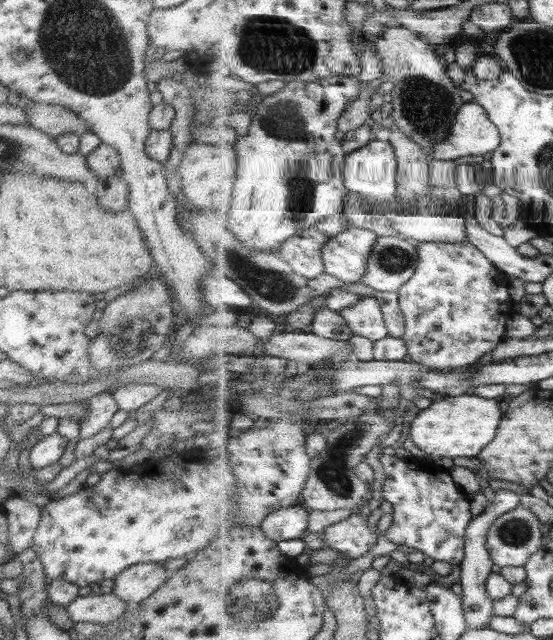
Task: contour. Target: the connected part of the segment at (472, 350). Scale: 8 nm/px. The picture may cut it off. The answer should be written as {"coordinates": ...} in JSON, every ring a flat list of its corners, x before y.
{"coordinates":[[468,240,459,243,420,242,418,262,413,277,398,289,400,308,405,316,403,339,412,362,427,366,437,373,469,368,504,340,507,324,515,312,515,302,509,295,511,277,502,272,475,244]]}

